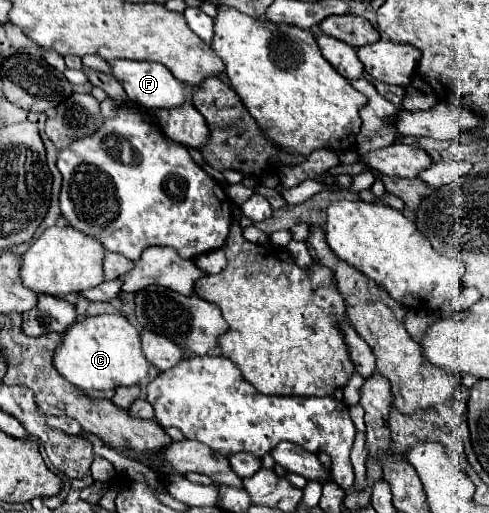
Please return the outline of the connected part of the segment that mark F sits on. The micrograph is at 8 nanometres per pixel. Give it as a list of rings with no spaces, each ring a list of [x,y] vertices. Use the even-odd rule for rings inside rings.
[[[111,61],[111,69],[117,81],[121,81],[123,89],[127,91],[129,101],[135,105],[143,105],[147,109],[175,109],[181,107],[187,99],[191,99],[195,87],[189,83],[179,81],[165,65],[155,61]]]

